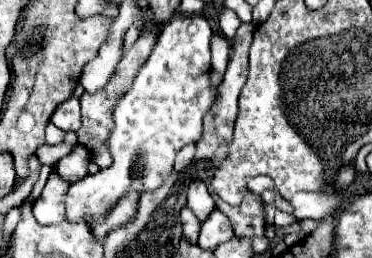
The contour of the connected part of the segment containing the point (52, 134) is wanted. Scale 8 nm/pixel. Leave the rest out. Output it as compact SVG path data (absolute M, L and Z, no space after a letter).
M49 122L45 129L45 142L47 142L47 144L59 144L59 142L63 142L65 134L64 131Z

